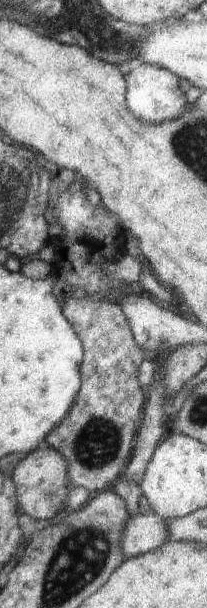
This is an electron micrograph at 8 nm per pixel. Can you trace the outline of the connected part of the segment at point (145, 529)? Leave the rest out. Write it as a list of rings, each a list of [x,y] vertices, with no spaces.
[[[137,514],[130,517],[120,539],[125,560],[158,548],[167,538],[165,522],[160,515]]]

